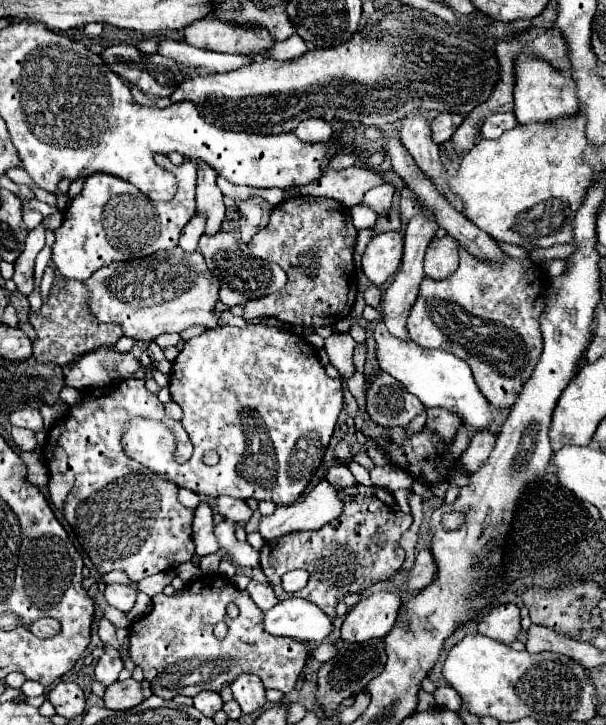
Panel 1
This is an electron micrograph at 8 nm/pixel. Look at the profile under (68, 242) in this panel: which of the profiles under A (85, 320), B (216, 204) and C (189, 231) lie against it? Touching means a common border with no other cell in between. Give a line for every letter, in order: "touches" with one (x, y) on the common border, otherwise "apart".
A: touches (75, 279)
B: touches (196, 189)
C: touches (183, 228)

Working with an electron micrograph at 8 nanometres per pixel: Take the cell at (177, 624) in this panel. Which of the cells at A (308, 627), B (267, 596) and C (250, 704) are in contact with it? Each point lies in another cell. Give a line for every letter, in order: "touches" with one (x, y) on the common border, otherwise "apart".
A: touches (277, 635)
B: touches (253, 601)
C: touches (253, 674)

